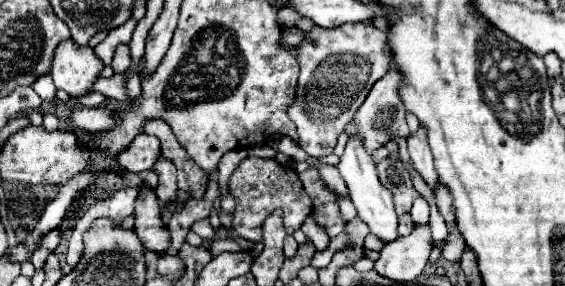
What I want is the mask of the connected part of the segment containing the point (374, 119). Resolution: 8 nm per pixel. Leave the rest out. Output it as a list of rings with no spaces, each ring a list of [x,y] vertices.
[[[392,65],[390,71],[374,83],[366,101],[358,109],[354,121],[348,123],[348,127],[346,127],[348,135],[362,135],[364,145],[368,147],[368,151],[378,149],[380,145],[384,145],[392,137],[408,137],[410,135],[410,129],[406,125],[406,119],[404,119],[406,109],[404,109],[404,103],[402,103],[400,93],[398,93],[400,91],[400,79],[402,79],[400,71],[396,71],[396,67]]]

